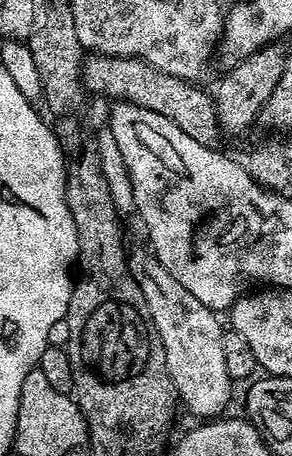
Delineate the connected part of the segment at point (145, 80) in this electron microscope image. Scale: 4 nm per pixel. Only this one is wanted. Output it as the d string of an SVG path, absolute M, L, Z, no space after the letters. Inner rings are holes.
M91 53L83 61L83 85L92 96L102 97L108 101L127 100L141 109L152 110L167 117L183 129L194 141L210 147L221 139L219 118L215 113L215 100L210 94L201 91L184 79L172 75L163 75L153 65L140 59L126 59L116 55Z

